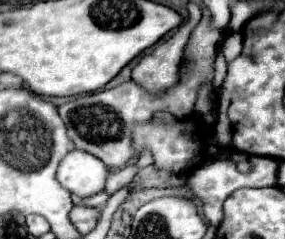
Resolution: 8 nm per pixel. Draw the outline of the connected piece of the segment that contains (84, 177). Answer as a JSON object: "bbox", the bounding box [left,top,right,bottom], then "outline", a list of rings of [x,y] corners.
{"bbox":[58,150,108,198],"outline":[[[72,150],[58,166],[60,184],[82,198],[102,192],[106,176],[108,168],[104,162],[92,154],[86,154],[84,150]]]}

